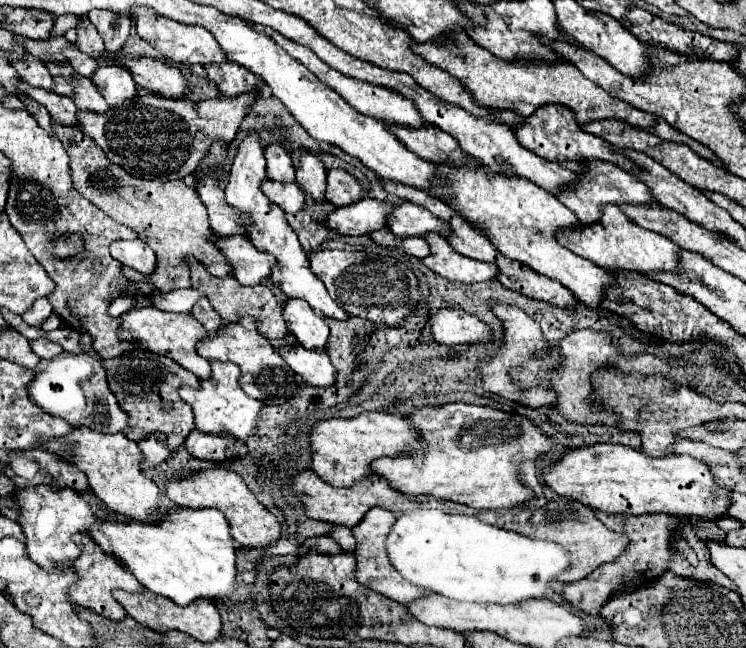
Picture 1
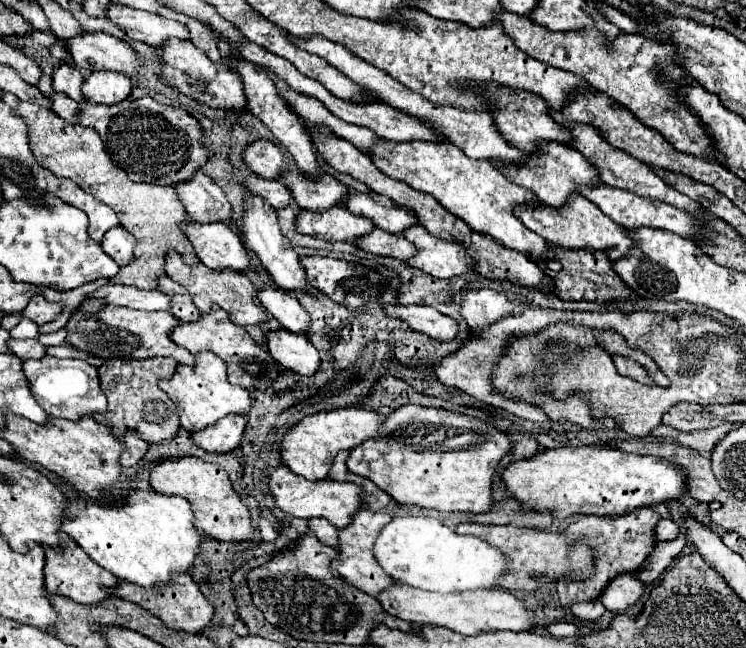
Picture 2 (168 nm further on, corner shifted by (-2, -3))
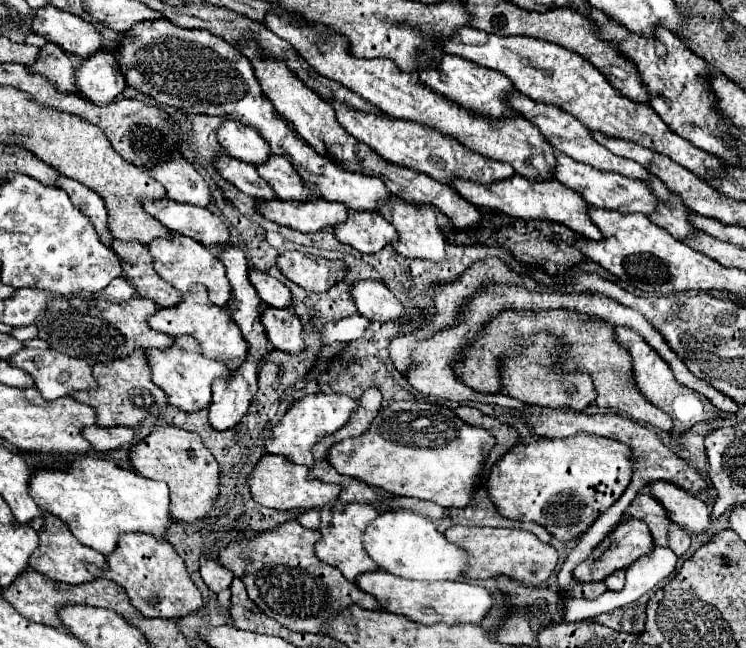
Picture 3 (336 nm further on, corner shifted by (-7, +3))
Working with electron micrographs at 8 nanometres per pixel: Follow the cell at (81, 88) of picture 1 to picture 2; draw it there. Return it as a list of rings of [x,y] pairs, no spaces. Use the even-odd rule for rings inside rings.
[[[61,63],[53,71],[53,89],[65,93],[73,101],[83,101],[81,85],[83,85],[83,77],[81,77],[81,73],[79,73],[77,67],[67,65],[67,63]]]

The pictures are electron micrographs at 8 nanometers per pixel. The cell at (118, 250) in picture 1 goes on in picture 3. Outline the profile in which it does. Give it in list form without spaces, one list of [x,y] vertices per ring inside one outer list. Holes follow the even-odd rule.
[[[60,177],[58,185],[70,195],[70,201],[80,207],[84,213],[88,213],[88,217],[92,219],[96,231],[100,233],[100,239],[104,241],[104,245],[112,247],[112,231],[108,229],[108,211],[106,211],[106,205],[102,201],[102,197],[98,197],[92,189],[80,185],[78,181],[74,179],[68,179],[68,177]]]

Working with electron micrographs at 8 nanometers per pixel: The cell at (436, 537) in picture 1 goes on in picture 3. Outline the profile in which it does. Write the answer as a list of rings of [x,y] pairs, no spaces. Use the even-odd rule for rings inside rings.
[[[386,511],[380,513],[364,533],[364,549],[380,565],[380,569],[404,579],[426,581],[456,581],[464,575],[470,561],[468,551],[446,541],[434,523],[414,511]]]

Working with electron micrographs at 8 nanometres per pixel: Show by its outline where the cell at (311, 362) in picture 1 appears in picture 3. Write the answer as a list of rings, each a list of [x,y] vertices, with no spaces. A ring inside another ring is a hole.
[[[268,307],[262,313],[262,325],[274,349],[280,349],[290,355],[298,355],[306,349],[306,339],[304,339],[306,331],[294,311]]]

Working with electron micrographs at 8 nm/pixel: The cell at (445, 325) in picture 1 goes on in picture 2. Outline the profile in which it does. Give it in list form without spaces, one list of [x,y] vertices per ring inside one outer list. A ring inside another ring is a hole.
[[[383,305],[385,315],[407,323],[409,329],[425,333],[437,341],[451,341],[457,335],[457,323],[427,305]]]

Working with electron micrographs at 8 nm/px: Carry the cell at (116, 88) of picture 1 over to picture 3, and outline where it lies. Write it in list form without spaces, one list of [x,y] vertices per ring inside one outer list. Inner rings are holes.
[[[100,51],[88,57],[76,71],[76,87],[90,101],[110,103],[124,91],[126,77],[120,73],[116,57],[108,51]]]

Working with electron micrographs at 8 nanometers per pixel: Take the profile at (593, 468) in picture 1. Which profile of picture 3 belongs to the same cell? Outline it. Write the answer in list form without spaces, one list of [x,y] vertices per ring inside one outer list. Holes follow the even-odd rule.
[[[572,435],[566,439],[538,439],[534,443],[518,443],[494,467],[488,479],[488,491],[498,511],[516,521],[534,521],[544,525],[556,539],[568,541],[586,531],[598,515],[602,515],[630,485],[634,475],[632,449],[620,441],[600,439],[596,435]]]

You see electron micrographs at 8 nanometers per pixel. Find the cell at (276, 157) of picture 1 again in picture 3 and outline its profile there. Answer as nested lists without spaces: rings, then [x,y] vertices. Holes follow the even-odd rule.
[[[224,121],[224,125],[218,129],[218,141],[230,157],[256,167],[272,155],[270,145],[260,137],[260,133],[248,125],[242,125],[240,121]]]

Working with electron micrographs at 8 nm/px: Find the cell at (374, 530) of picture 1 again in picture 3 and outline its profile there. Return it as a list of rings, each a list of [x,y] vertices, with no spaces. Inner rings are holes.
[[[336,501],[332,507],[326,507],[320,511],[322,523],[320,523],[320,533],[322,539],[316,543],[316,557],[336,569],[342,571],[342,575],[348,581],[356,581],[358,575],[366,573],[366,571],[376,571],[380,569],[372,557],[368,557],[362,537],[364,537],[364,529],[370,525],[370,521],[374,521],[378,515],[378,509],[374,505],[366,505],[366,503],[344,503],[344,501]]]

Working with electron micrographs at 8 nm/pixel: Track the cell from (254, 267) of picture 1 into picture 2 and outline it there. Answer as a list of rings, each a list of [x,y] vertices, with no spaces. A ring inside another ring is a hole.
[[[181,221],[181,231],[191,241],[199,261],[207,267],[227,267],[243,271],[249,267],[249,255],[237,233],[225,223],[193,223]]]

